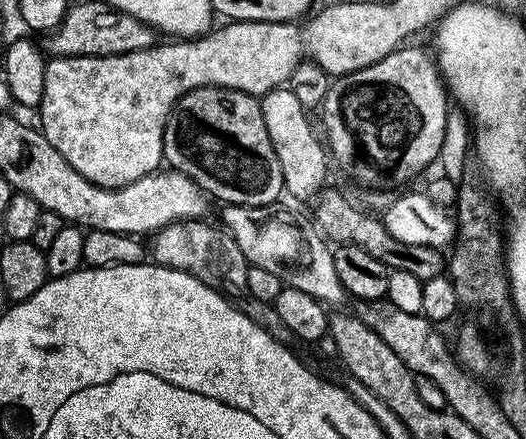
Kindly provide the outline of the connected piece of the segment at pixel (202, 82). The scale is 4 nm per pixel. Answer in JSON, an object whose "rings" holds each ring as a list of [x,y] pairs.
{"rings":[[[231,21],[224,25],[227,25],[224,29],[215,27],[194,39],[171,43],[175,45],[155,43],[132,53],[115,53],[112,57],[55,57],[48,60],[45,91],[37,107],[43,137],[49,139],[73,171],[102,189],[117,190],[142,177],[150,177],[164,164],[163,132],[167,118],[186,93],[216,85],[262,98],[286,86],[294,74],[297,58],[295,45],[291,42],[292,22]]]}

